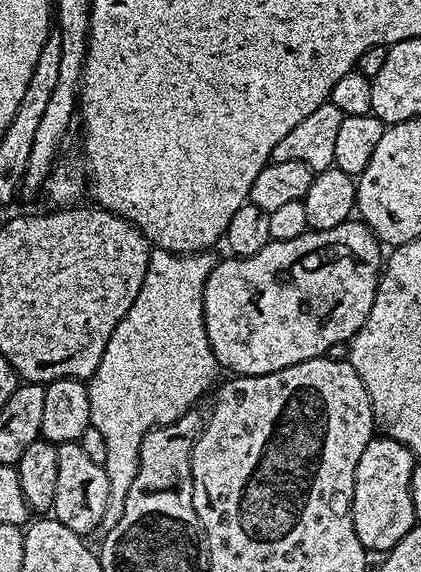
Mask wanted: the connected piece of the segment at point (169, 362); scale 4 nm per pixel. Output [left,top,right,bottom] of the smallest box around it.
[87,249,217,532]

